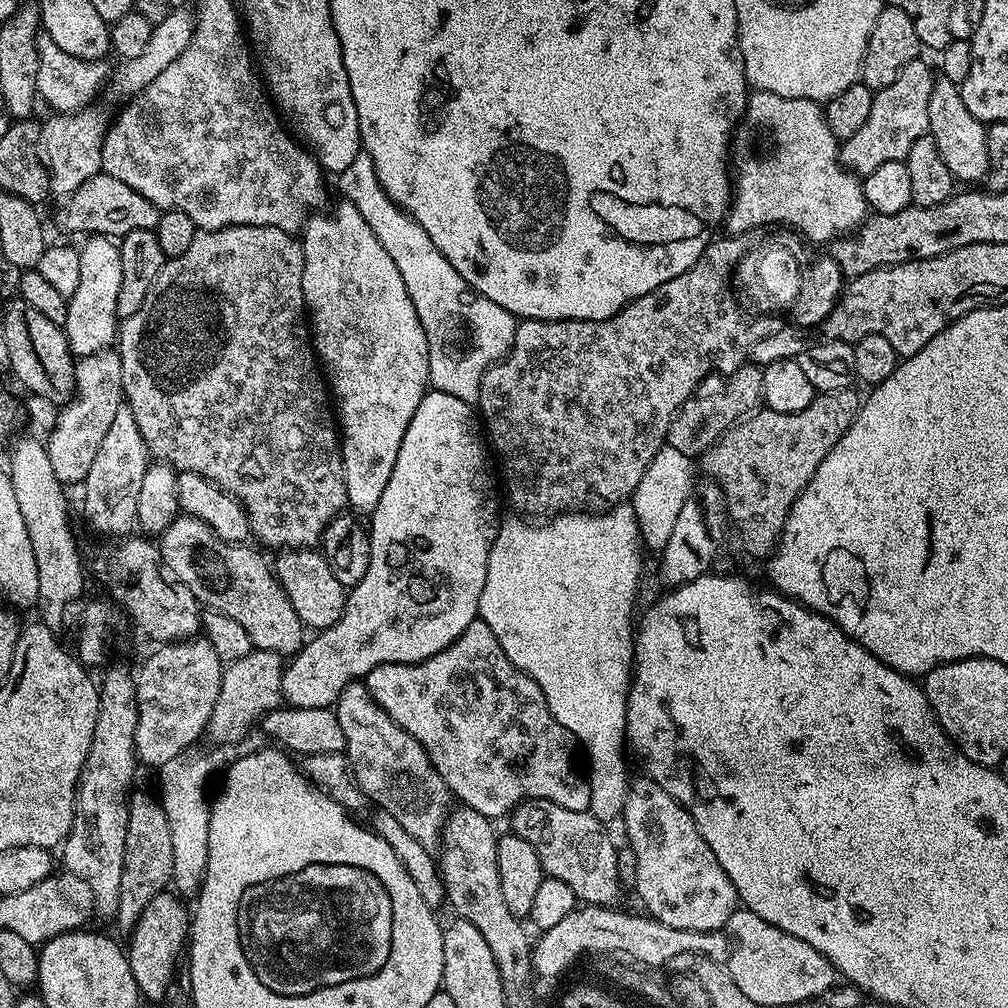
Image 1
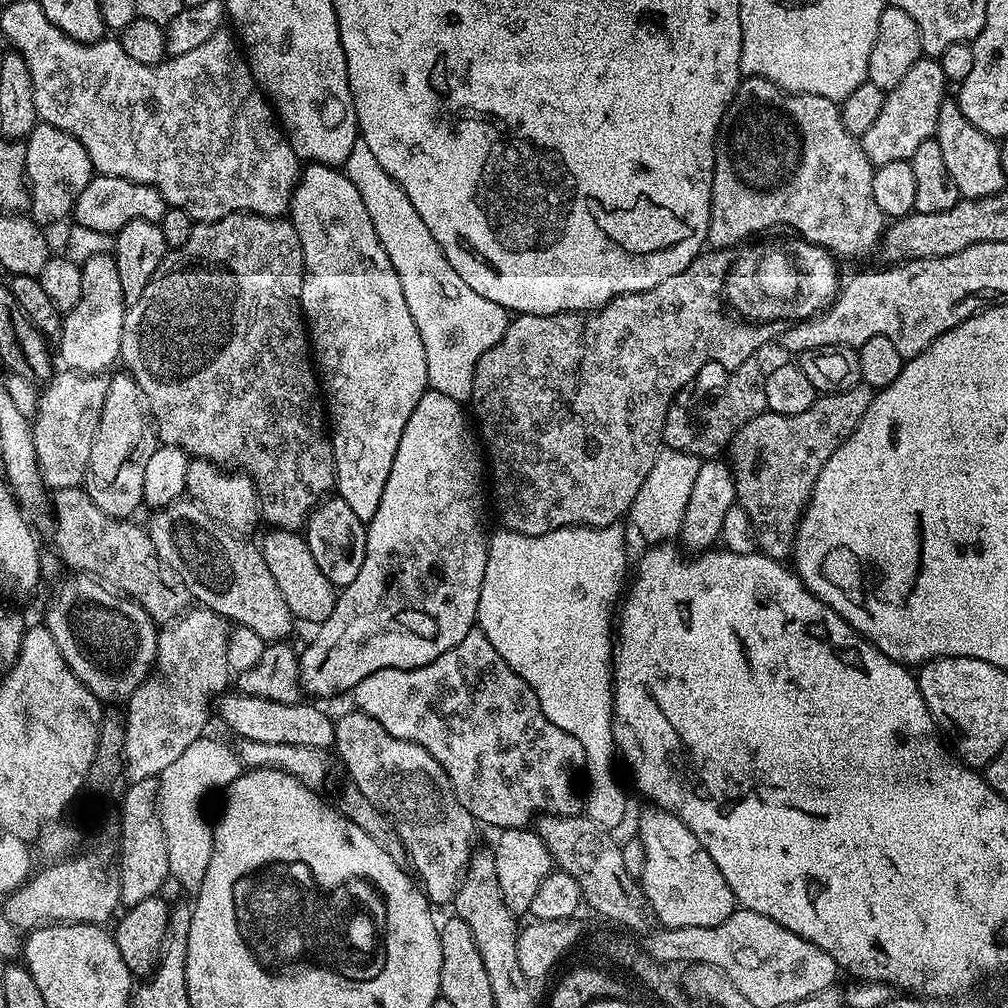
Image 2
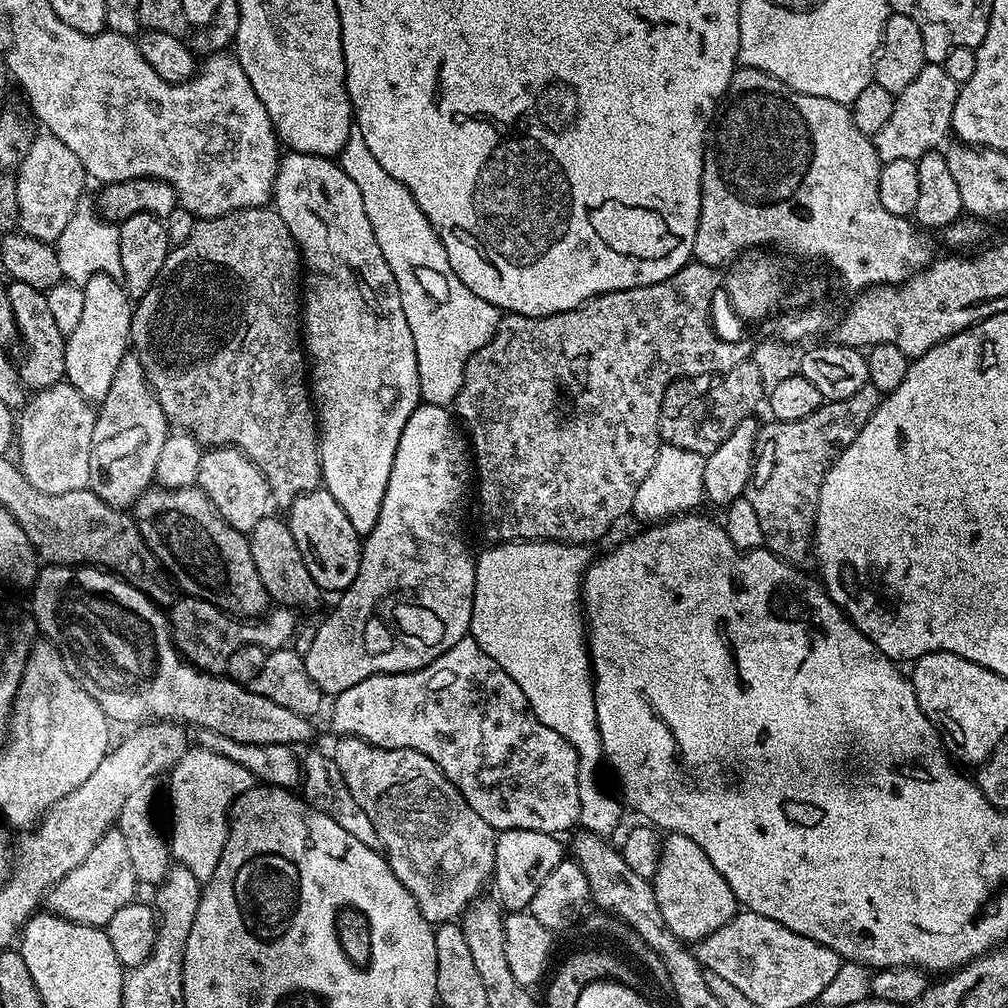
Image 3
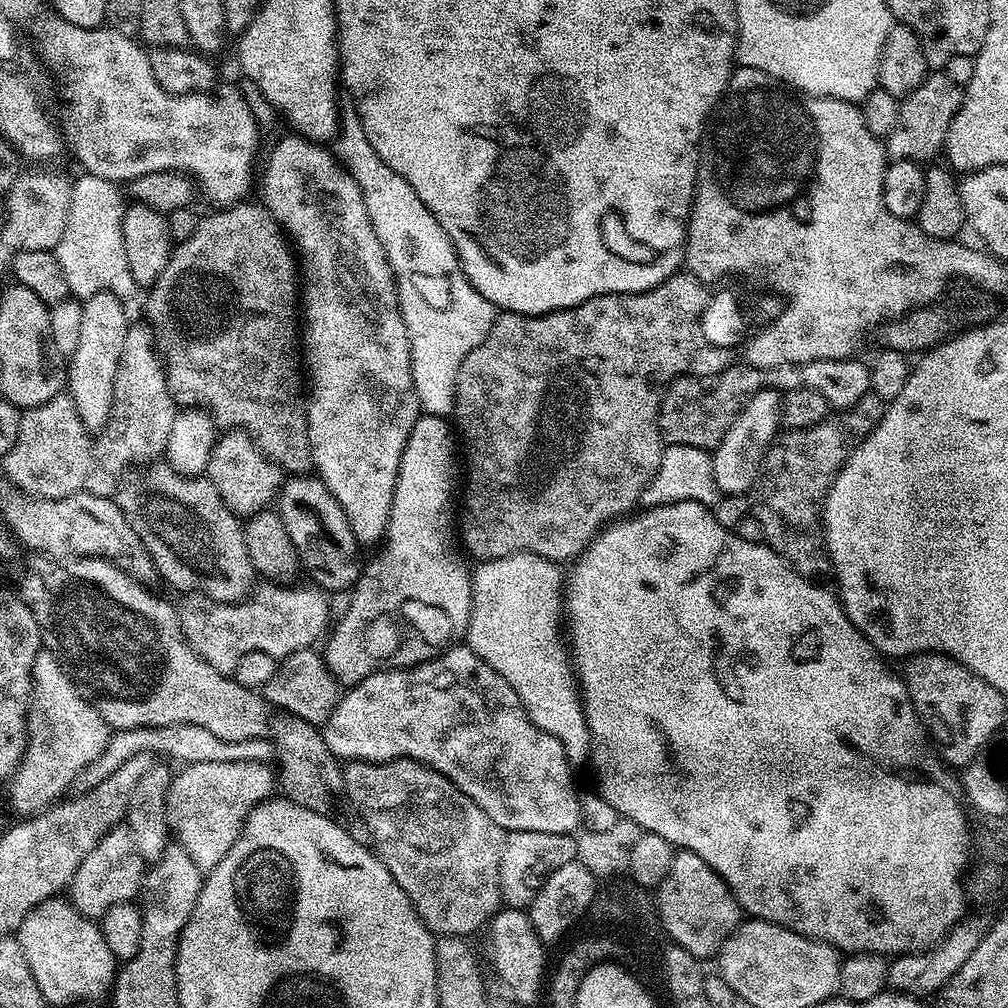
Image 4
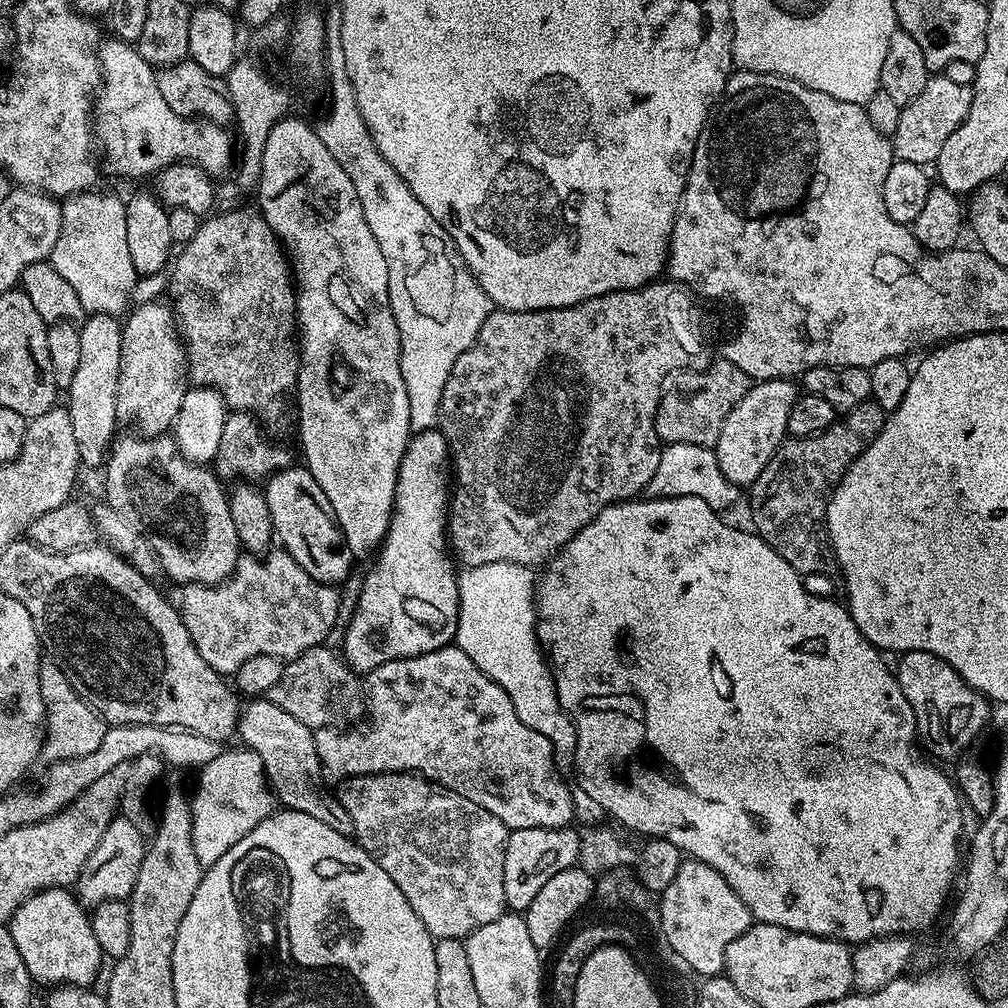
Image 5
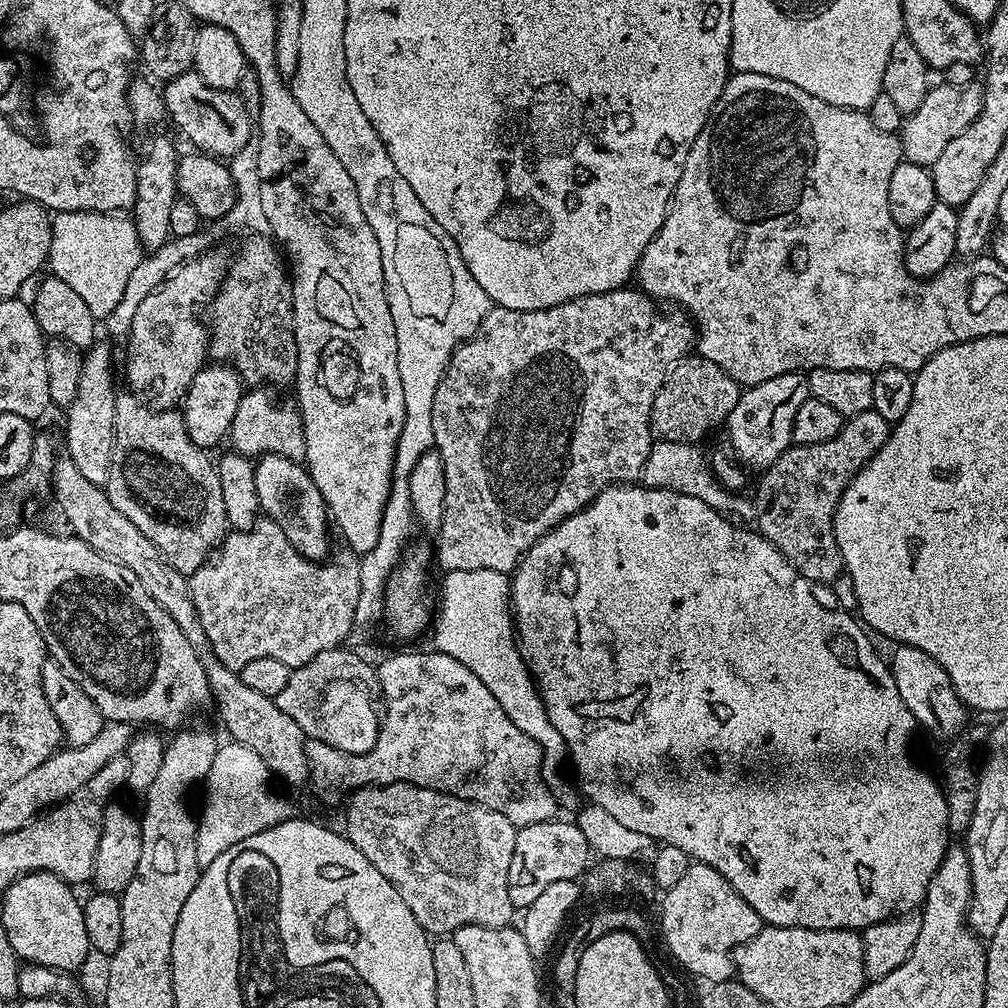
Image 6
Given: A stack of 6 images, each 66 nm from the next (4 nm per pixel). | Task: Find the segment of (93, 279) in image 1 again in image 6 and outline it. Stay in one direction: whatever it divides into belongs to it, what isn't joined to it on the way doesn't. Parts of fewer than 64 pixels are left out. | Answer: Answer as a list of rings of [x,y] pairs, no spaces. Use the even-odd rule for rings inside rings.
[[[97,342],[83,353],[82,378],[78,381],[78,394],[66,410],[68,416],[68,448],[66,455],[78,466],[78,471],[90,482],[107,485],[112,461],[112,439],[116,417],[116,380],[112,377],[112,352],[103,342]]]

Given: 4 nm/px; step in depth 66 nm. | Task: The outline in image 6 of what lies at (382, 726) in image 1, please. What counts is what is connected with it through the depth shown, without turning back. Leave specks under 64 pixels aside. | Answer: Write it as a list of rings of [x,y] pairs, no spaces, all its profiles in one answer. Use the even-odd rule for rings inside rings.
[[[377,784],[358,788],[347,797],[344,824],[349,842],[370,858],[374,870],[382,874],[402,894],[410,914],[418,918],[429,934],[451,934],[462,926],[506,928],[513,923],[508,875],[510,858],[514,858],[517,827],[502,814],[481,804],[439,792],[419,788],[417,784]]]

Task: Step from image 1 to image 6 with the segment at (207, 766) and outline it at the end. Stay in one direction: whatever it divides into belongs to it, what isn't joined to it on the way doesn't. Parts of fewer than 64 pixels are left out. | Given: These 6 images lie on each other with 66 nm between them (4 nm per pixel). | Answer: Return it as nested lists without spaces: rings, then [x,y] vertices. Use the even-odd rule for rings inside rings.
[[[221,743],[214,754],[214,766],[210,766],[206,781],[208,793],[204,796],[204,813],[199,813],[196,825],[196,849],[201,866],[214,862],[218,854],[226,854],[230,846],[238,846],[242,838],[250,838],[294,816],[291,806],[272,789],[274,777],[266,762],[262,762],[250,746],[227,743]]]

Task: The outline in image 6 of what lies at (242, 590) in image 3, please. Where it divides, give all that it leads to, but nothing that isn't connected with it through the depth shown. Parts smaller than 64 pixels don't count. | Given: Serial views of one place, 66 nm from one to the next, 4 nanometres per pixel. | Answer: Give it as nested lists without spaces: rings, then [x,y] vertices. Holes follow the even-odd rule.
[[[136,394],[117,395],[114,438],[112,439],[112,461],[110,478],[106,485],[108,501],[114,510],[126,514],[154,546],[174,566],[174,570],[185,574],[197,572],[212,553],[224,541],[230,525],[226,518],[226,506],[222,506],[222,482],[216,472],[213,457],[199,448],[186,430],[184,413],[180,410],[157,410],[147,408]]]

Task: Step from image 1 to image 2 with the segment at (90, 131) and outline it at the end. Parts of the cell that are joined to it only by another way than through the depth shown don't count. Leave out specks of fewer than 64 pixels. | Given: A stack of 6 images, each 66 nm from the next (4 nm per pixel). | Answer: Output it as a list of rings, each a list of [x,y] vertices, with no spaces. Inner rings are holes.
[[[43,122],[34,126],[34,130],[26,138],[24,149],[24,174],[28,182],[30,215],[37,224],[49,226],[48,224],[62,219],[67,212],[69,215],[75,209],[78,194],[82,194],[82,190],[86,190],[86,186],[92,181],[94,169],[90,154],[86,154],[86,146],[82,146],[82,142],[78,142],[78,138],[71,132]]]

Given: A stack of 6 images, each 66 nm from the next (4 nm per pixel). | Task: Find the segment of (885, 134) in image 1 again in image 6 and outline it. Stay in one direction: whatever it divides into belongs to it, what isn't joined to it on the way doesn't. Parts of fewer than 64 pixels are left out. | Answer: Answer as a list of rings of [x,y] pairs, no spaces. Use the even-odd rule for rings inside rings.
[[[943,82],[937,84],[937,88],[936,85],[929,87],[926,98],[922,98],[922,106],[910,113],[898,133],[902,156],[907,163],[930,166],[938,162],[938,154],[942,154],[947,144],[954,142],[954,138],[958,138],[982,110],[983,83],[973,82],[961,88]]]

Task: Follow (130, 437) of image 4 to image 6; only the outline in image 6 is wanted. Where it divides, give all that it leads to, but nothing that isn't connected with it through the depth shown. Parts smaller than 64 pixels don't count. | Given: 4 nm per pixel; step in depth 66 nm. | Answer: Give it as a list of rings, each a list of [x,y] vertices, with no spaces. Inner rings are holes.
[[[209,250],[186,261],[175,273],[165,278],[161,285],[151,290],[135,311],[131,333],[126,340],[129,350],[132,351],[128,356],[128,384],[132,387],[129,389],[136,394],[149,392],[157,400],[157,405],[175,405],[172,403],[175,400],[177,403],[183,397],[190,382],[209,359],[208,329],[202,323],[202,306],[212,303],[220,283],[224,281],[228,265],[227,257],[224,258],[216,251],[218,250]]]

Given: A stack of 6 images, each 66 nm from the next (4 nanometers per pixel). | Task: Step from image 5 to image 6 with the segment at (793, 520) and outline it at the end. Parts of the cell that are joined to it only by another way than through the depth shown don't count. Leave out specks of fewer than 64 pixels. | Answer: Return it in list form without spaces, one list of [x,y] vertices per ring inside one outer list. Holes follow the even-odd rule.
[[[871,408],[862,414],[854,414],[847,417],[838,434],[830,438],[830,442],[818,442],[817,444],[793,444],[787,448],[772,465],[763,469],[760,485],[754,493],[754,501],[757,506],[757,514],[754,521],[755,527],[760,535],[766,537],[781,554],[813,585],[832,584],[839,576],[845,575],[844,559],[838,550],[838,542],[834,534],[834,517],[836,517],[836,507],[846,490],[846,486],[860,472],[860,469],[867,464],[878,450],[888,440],[892,433],[893,425],[882,418]]]

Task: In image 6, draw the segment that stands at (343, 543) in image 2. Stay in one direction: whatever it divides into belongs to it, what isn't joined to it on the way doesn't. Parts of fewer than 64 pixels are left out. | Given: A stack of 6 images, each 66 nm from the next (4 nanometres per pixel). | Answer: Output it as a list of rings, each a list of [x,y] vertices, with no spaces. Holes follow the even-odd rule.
[[[273,452],[259,457],[255,465],[254,486],[258,490],[261,513],[278,526],[282,526],[282,534],[286,534],[290,546],[294,546],[298,554],[302,554],[307,560],[327,561],[333,547],[332,540],[328,537],[330,513],[318,486],[314,486],[307,467]]]

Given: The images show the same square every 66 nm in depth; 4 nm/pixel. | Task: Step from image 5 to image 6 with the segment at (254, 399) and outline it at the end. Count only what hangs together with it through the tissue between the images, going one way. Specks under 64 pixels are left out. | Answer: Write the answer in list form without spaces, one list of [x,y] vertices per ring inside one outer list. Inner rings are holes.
[[[253,235],[240,248],[236,257],[231,257],[224,274],[224,281],[216,291],[212,303],[206,308],[208,350],[211,359],[227,362],[235,368],[241,381],[248,386],[291,385],[296,378],[298,346],[296,328],[292,325],[292,281],[286,260],[271,239]]]

